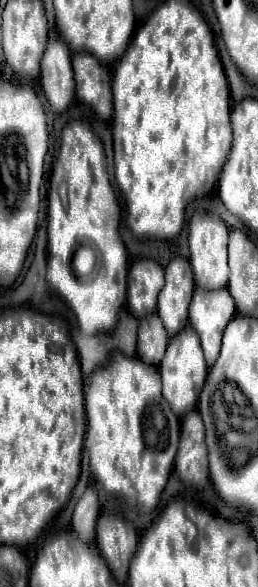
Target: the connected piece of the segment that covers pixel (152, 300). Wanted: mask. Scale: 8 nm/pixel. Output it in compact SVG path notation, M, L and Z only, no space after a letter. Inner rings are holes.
M140 258L128 270L128 310L142 318L156 308L158 292L164 284L164 270L156 260Z

